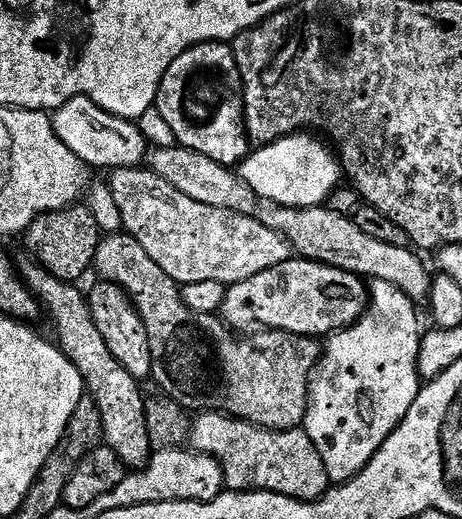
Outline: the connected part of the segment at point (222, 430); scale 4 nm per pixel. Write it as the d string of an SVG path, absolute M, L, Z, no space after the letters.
M220 412L200 414L193 423L189 443L192 450L199 454L212 455L220 462L223 471L224 484L228 490L241 491L272 491L278 495L287 495L291 499L310 501L318 499L328 490L329 480L327 470L321 461L311 438L304 430L270 431L264 427L254 427L242 419L234 419Z

